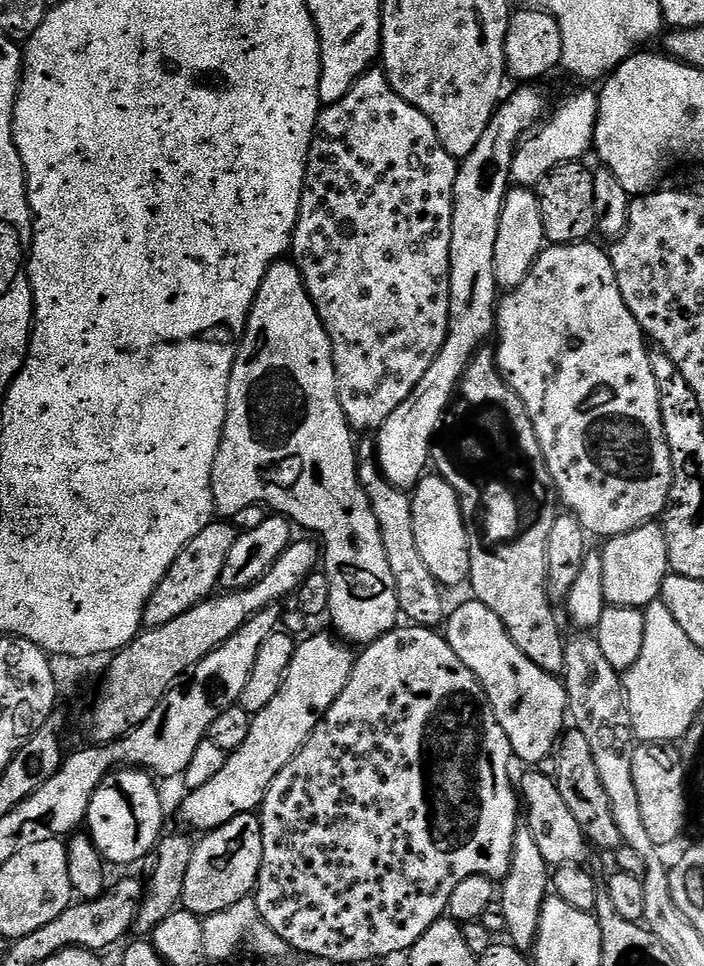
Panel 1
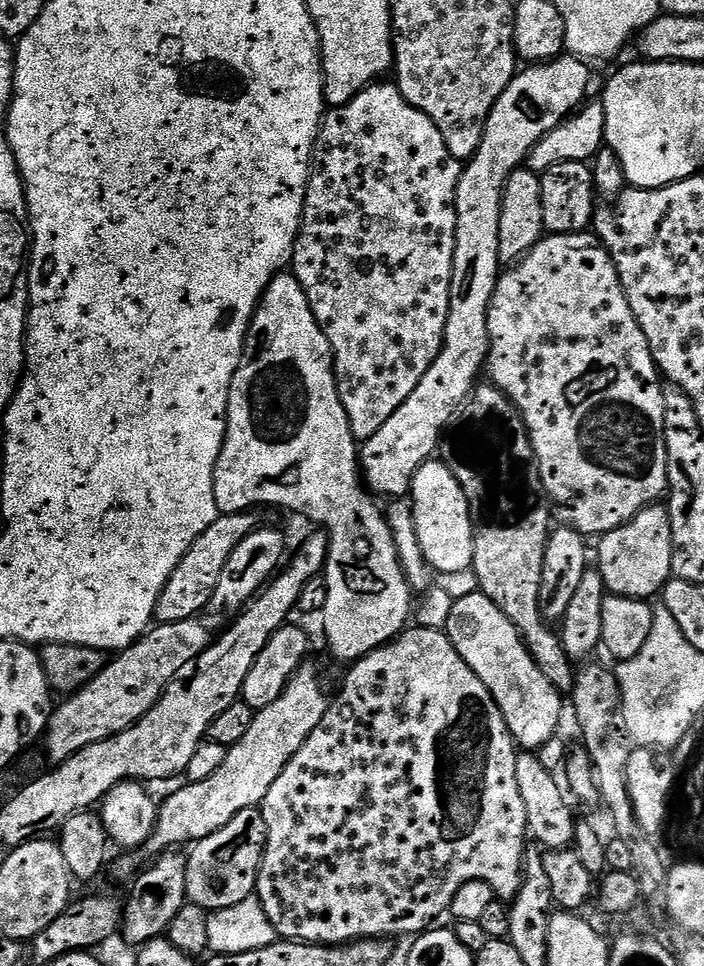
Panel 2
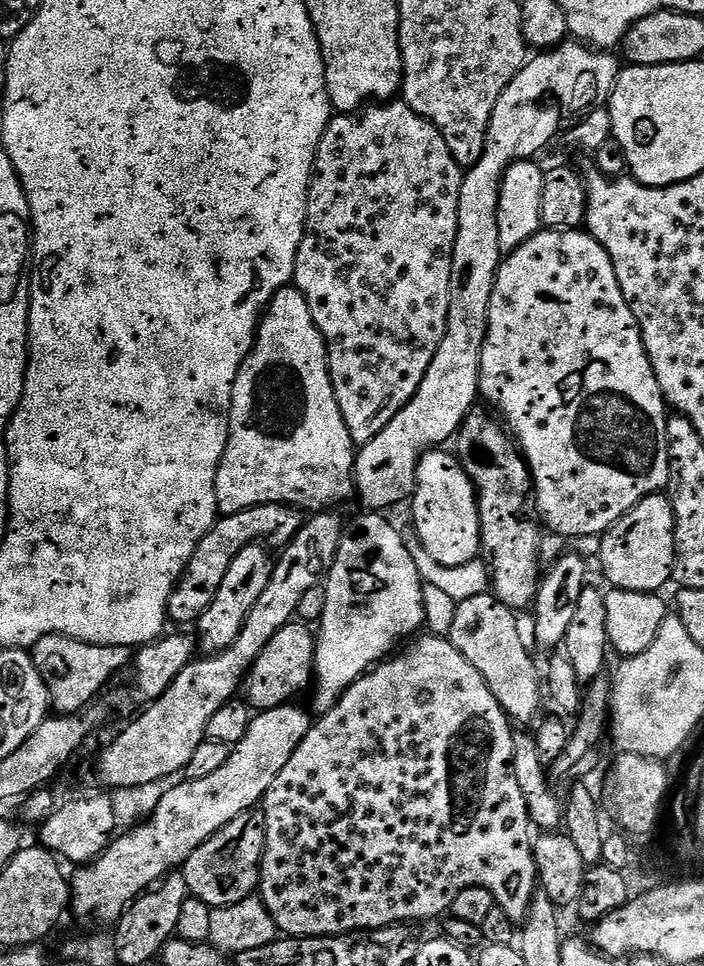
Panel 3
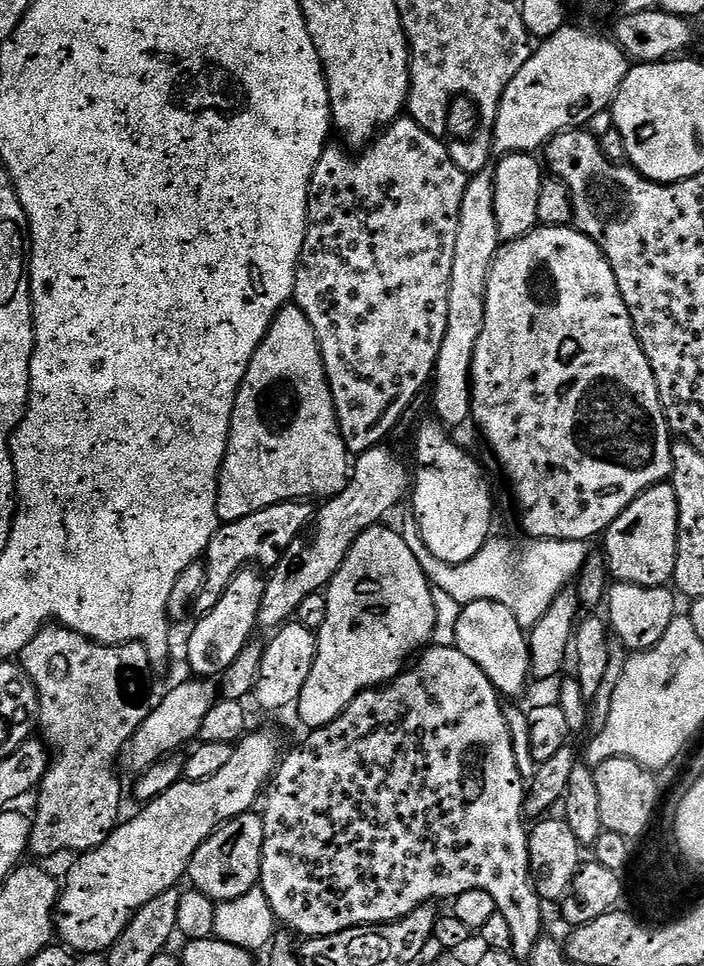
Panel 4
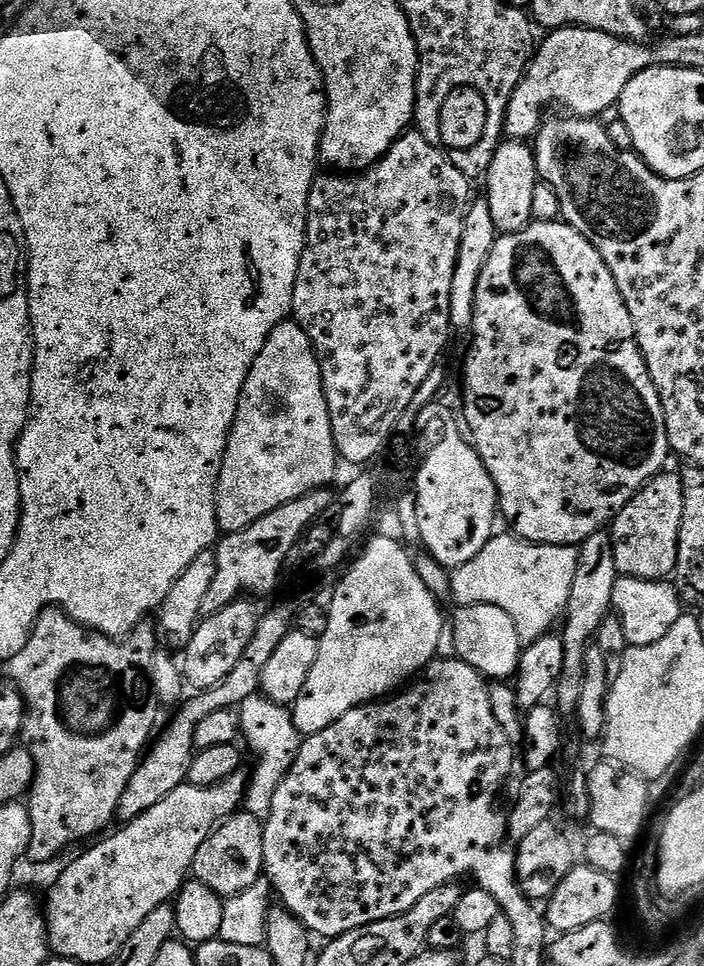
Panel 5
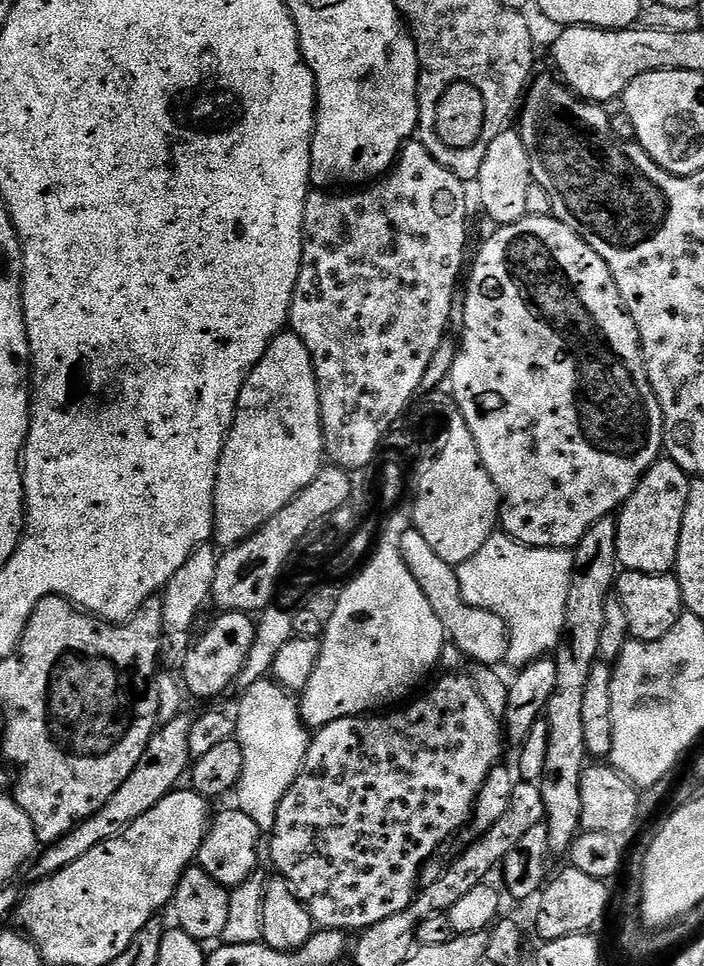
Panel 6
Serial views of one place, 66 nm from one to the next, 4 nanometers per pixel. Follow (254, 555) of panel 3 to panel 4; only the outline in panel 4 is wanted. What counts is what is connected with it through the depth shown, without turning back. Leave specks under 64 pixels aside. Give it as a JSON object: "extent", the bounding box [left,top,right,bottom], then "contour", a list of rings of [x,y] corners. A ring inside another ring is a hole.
{"extent":[188,566,268,678],"contour":[[[249,566],[232,579],[226,594],[218,598],[218,606],[210,614],[199,617],[188,636],[188,664],[200,678],[220,678],[228,671],[230,662],[242,654],[244,647],[253,639],[252,631],[257,631],[258,610],[262,606],[262,594],[268,585],[265,573]]]}

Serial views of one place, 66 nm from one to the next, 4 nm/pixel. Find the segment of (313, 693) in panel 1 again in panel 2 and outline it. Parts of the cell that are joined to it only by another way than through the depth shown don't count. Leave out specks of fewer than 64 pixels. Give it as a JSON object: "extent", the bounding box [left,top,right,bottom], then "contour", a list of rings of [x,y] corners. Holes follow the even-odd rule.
{"extent":[146,662,330,854],"contour":[[[306,662],[294,678],[290,678],[286,690],[282,690],[282,698],[256,713],[254,722],[250,722],[250,731],[242,737],[242,742],[228,749],[226,762],[222,762],[215,774],[202,782],[185,783],[184,788],[170,793],[164,804],[162,800],[156,814],[156,828],[146,845],[147,851],[159,854],[184,846],[180,844],[191,846],[222,830],[234,814],[242,814],[247,808],[260,808],[270,786],[274,786],[274,778],[278,778],[278,774],[286,770],[286,762],[302,750],[302,742],[306,742],[314,726],[322,722],[329,703],[330,696],[324,693],[319,670],[312,662]]]}

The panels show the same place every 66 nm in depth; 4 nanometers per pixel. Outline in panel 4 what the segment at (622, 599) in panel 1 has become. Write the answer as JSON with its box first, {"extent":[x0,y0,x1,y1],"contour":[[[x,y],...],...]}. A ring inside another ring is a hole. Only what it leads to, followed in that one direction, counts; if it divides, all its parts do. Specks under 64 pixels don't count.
{"extent":[603,483,678,588],"contour":[[[671,483],[655,484],[647,488],[603,533],[603,555],[608,561],[608,571],[613,581],[621,584],[637,584],[647,588],[665,587],[676,575],[676,547],[678,546],[678,498],[674,494]]]}

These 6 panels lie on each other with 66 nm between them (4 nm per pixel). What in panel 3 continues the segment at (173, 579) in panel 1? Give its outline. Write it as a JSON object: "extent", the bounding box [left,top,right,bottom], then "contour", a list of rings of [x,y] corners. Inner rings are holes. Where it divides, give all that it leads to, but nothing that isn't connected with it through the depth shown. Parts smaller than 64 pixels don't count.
{"extent":[169,504,305,625],"contour":[[[259,504],[233,516],[220,516],[215,526],[206,534],[206,538],[198,544],[198,550],[190,558],[180,581],[176,583],[176,589],[170,594],[169,621],[173,625],[195,625],[200,615],[210,606],[210,602],[214,602],[222,580],[226,578],[226,572],[230,570],[230,564],[243,548],[248,548],[251,544],[269,542],[268,540],[273,540],[277,546],[289,544],[304,525],[305,519],[305,513],[290,504]]]}

